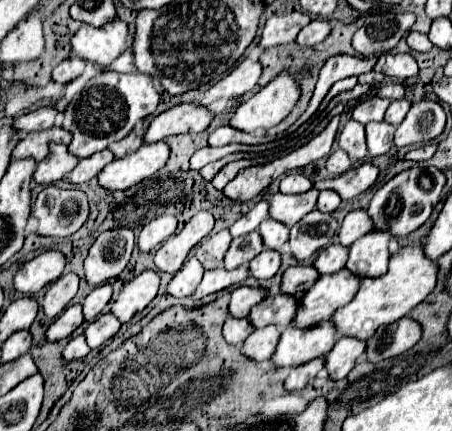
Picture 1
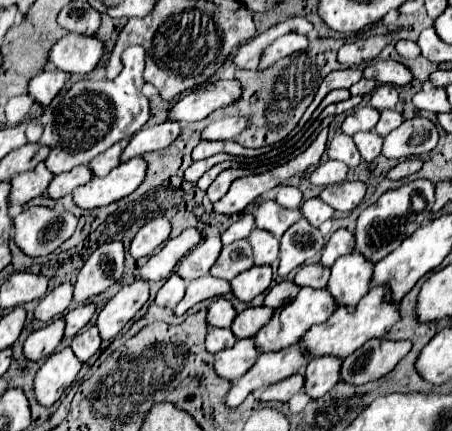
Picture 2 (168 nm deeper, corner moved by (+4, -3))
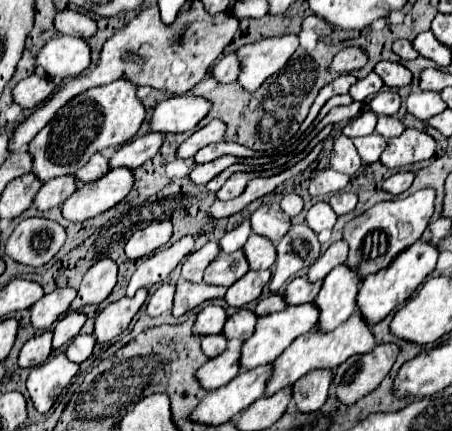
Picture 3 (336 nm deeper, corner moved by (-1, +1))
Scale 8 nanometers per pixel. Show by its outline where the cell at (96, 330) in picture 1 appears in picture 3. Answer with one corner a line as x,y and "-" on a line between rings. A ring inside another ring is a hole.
76,336
70,346
66,348
66,356
70,362
76,362
76,364
82,364
90,354
92,354
92,348
94,348
94,342
96,338
94,336

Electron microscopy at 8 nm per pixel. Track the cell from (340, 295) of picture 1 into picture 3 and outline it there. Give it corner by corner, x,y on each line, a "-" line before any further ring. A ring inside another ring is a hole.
300,304
300,306
292,306
292,308
286,308
282,312
274,312
270,316
258,318
254,334
242,344
240,370
252,370
252,368
258,368
262,364
274,362
298,336
312,330
316,320
318,320
318,308
314,304

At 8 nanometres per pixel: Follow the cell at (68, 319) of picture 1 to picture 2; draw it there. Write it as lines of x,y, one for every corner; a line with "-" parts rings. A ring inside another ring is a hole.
57,318
51,324
47,324
45,328
33,332
23,346
23,352
29,360
41,360
49,354
55,352
55,348
59,346
59,342
63,340
63,332
65,332
65,318

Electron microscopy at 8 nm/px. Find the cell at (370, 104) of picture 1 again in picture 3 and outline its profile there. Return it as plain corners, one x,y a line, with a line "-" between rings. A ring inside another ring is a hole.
368,110
368,112
364,112
362,116
358,116
358,118
354,118
352,122
348,122
342,132
344,132
344,136
348,136
348,138
358,138
358,136
368,136
368,134
372,134
374,128
376,128
376,114

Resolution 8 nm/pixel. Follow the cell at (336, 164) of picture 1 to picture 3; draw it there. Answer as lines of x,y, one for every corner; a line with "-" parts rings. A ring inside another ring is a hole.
326,168
322,170
312,182
310,182
310,196
332,196
336,192
340,192
346,184
348,184
348,176
336,172
334,168

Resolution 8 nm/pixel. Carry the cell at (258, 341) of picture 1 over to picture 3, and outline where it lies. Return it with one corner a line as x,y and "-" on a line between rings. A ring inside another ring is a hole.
226,350
220,356
208,360
204,366
200,366
196,372
200,388
216,390
216,388
228,384
240,372
238,358
240,358
238,350

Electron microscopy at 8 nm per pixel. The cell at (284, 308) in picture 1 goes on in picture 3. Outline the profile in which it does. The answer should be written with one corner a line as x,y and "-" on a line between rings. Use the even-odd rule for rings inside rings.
238,310
236,314
232,314
228,320
226,320
226,324
224,324
224,330
222,330
222,334
228,338
228,340
232,340
232,338
238,338
238,340
248,340
252,334
254,334
254,326
256,326
256,316
254,316
254,312
250,312
250,310

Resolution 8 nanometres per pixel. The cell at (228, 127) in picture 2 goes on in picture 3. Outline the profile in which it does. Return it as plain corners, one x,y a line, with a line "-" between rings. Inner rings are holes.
212,120
210,124
206,124
204,128
196,130
176,152
176,158
192,158
200,148
208,146
208,144
216,144
224,138
224,132
226,132
226,124
220,122
220,120

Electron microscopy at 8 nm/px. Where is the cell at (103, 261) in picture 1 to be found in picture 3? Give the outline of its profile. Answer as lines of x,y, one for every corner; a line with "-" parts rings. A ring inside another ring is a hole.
104,258
98,264
94,264
86,272
86,276
82,280
82,286
78,290
78,296
72,302
70,310
78,310
86,304
104,302
108,298
108,294
112,292
114,284
116,284
116,274
118,274
118,266
110,258

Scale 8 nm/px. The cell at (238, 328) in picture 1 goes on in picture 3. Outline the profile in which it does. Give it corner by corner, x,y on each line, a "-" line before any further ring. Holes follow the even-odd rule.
212,334
212,336
204,336
202,338
202,352
208,358
214,358
218,354
222,354
226,350
226,338
222,334

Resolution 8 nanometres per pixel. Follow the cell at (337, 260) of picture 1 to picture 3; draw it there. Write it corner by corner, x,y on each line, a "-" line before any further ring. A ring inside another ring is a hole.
294,278
286,290
284,290
284,300
288,306
298,306
298,304
308,304
314,302
316,294
320,292
322,282
308,282
308,278

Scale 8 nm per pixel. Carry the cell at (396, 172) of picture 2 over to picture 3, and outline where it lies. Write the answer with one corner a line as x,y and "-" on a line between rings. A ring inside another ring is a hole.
398,172
398,174
390,176
390,178
382,184
382,190
384,190
384,192
390,192
392,196
398,196
398,194
402,194
404,190
410,188
412,180
414,180
414,174
412,174
412,172

